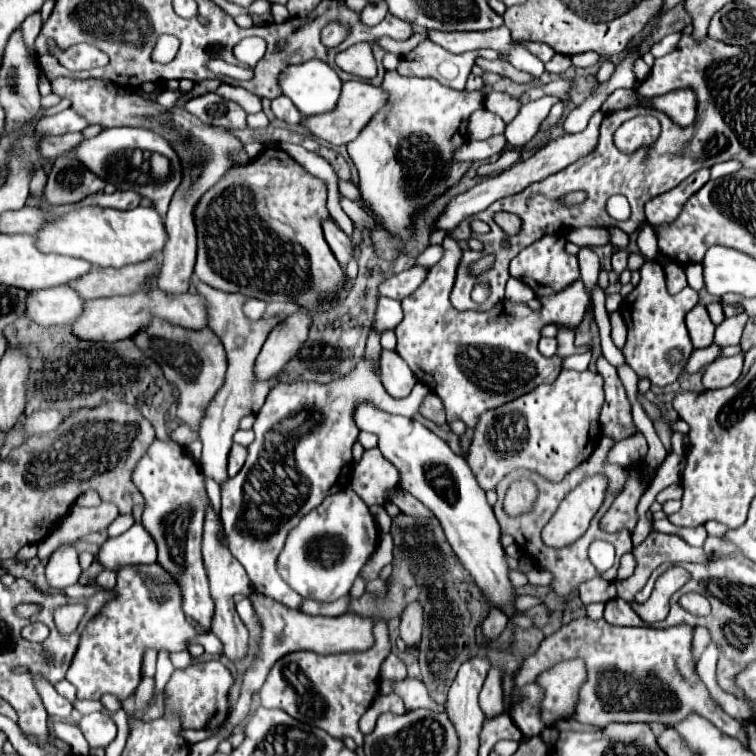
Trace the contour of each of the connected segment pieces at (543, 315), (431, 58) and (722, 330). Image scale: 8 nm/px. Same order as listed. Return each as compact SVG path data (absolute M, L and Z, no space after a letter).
M450 239L442 241L442 249L444 255L426 273L426 281L410 297L402 299L404 319L396 327L396 351L416 379L442 399L448 419L458 417L468 427L474 427L486 409L514 401L540 383L558 377L562 359L546 359L538 351L540 331L550 323L572 323L576 327L586 313L588 297L582 281L574 281L570 289L562 289L554 297L538 297L542 303L538 311L506 299L498 301L492 311L456 311L450 303L450 291L462 251Z
M422 41L414 51L400 59L396 71L400 75L414 75L414 77L432 77L446 87L464 89L470 69L478 57L484 59L504 59L498 51L468 51L468 53L448 53L440 45L432 41Z
M738 313L738 315L730 317L730 319L724 319L724 321L716 327L714 343L718 343L720 347L726 347L726 345L738 345L746 321L748 321L748 315L746 315L746 313Z

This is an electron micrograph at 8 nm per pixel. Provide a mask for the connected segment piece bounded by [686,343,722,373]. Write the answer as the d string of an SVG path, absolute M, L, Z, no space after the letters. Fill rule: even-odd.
M708 345L708 347L704 347L704 349L696 349L692 355L690 355L690 359L688 359L688 363L686 363L686 373L696 373L698 369L702 369L702 367L706 367L708 363L712 363L712 361L716 361L718 357L720 357L720 347L718 345Z

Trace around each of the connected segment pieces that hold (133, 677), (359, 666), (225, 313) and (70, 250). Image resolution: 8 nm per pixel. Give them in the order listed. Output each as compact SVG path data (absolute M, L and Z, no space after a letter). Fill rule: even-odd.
M156 563L126 565L126 569L116 569L116 575L118 575L118 583L112 589L114 599L110 599L106 603L106 607L102 607L102 613L98 613L98 617L94 617L90 621L90 625L86 625L86 629L82 631L78 651L66 673L66 679L78 691L78 699L100 699L104 693L112 693L120 701L124 701L126 697L130 697L136 691L136 687L142 679L142 673L140 673L142 655L138 657L138 647L140 647L140 653L144 649L184 651L186 641L196 635L196 633L188 633L188 623L182 613L182 593L178 589L178 585L172 583L170 573L166 573L166 569L162 569L162 565L156 565Z
M374 617L374 645L362 653L316 655L312 651L298 651L282 657L260 691L262 705L268 709L278 707L302 723L324 729L332 737L352 737L362 747L364 735L358 729L358 721L378 695L380 665L388 655L388 623L382 617Z
M196 283L200 295L206 301L208 307L208 327L220 337L226 357L228 357L228 371L226 371L226 381L222 385L222 389L218 389L218 393L214 395L214 401L210 401L210 405L206 407L206 413L202 417L202 425L200 425L200 441L204 445L202 449L202 457L200 457L200 465L206 477L214 479L218 485L222 485L222 481L228 479L228 471L226 471L226 459L232 447L232 437L238 431L238 423L244 415L254 415L258 413L258 409L264 405L266 395L270 393L270 383L268 381L258 381L254 377L254 361L270 333L270 329L274 327L274 323L280 321L280 317L268 317L268 319L260 319L260 321L250 321L244 313L242 313L242 305L244 305L244 297L240 295L230 295L230 293L222 293L218 289L208 287L206 283Z
M86 205L72 209L70 213L62 213L56 219L44 221L42 229L36 233L38 249L42 249L42 253L70 255L100 267L122 267L146 261L148 257L162 253L166 239L168 235L162 217L152 207L118 211Z

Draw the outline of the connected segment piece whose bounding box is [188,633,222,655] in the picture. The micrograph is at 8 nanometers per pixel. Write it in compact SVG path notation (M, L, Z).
M208 633L196 635L194 639L188 641L188 645L192 645L192 643L200 643L200 645L206 649L206 653L210 653L210 655L214 655L214 653L222 653L222 643L220 643L218 637L214 637L214 635L208 635Z

